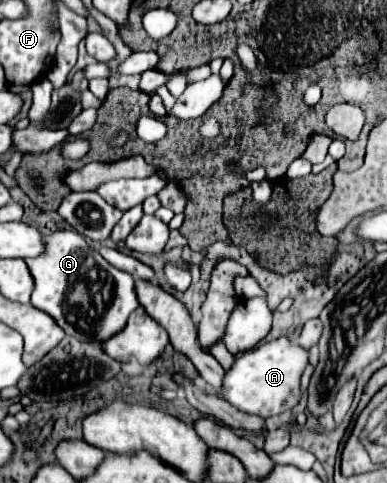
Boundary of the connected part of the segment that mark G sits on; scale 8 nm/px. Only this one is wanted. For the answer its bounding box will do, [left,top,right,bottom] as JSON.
[26,231,136,345]

